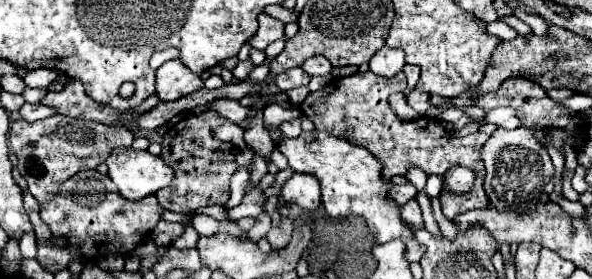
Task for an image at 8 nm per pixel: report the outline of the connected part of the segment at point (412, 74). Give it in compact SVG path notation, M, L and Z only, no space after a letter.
M404 65L403 72L406 73L408 89L413 90L420 79L420 67L418 65Z

